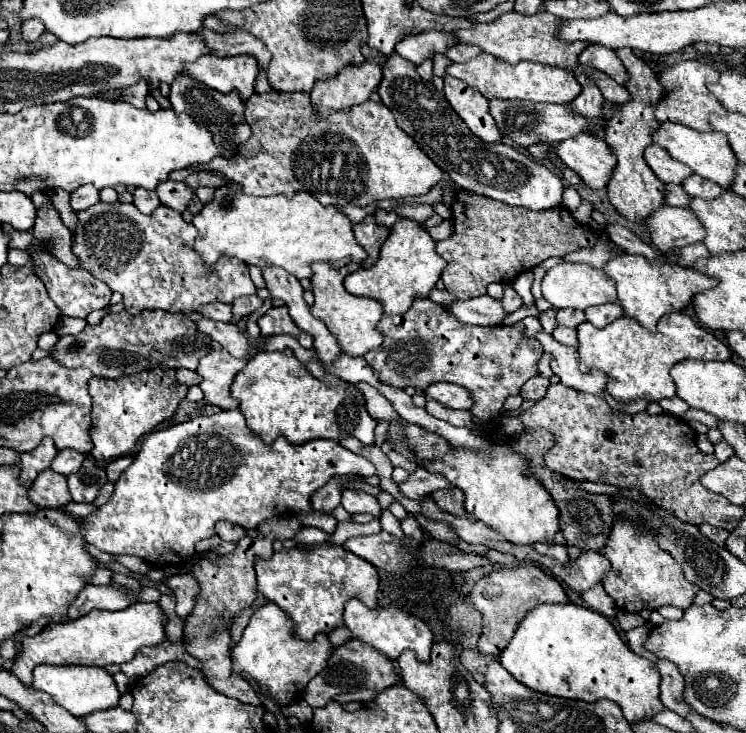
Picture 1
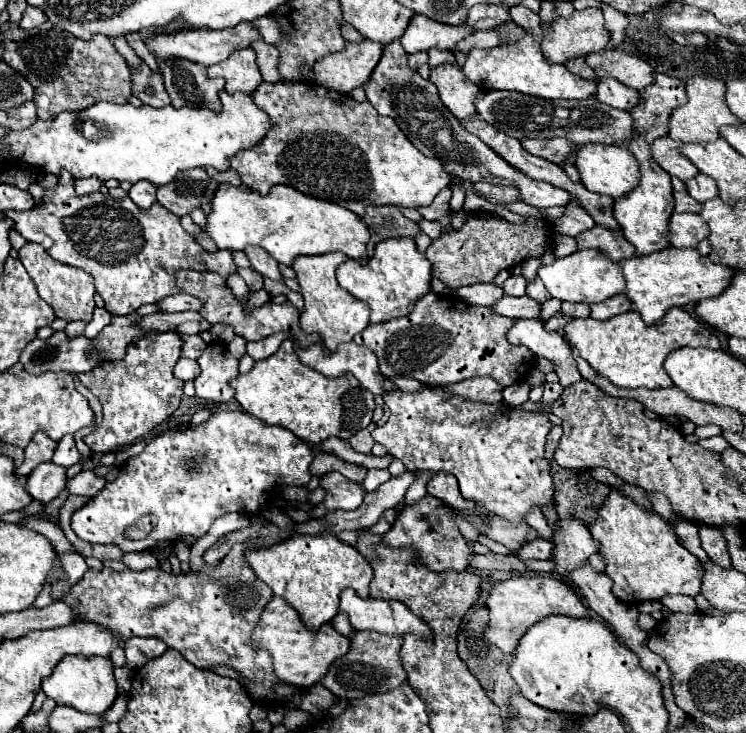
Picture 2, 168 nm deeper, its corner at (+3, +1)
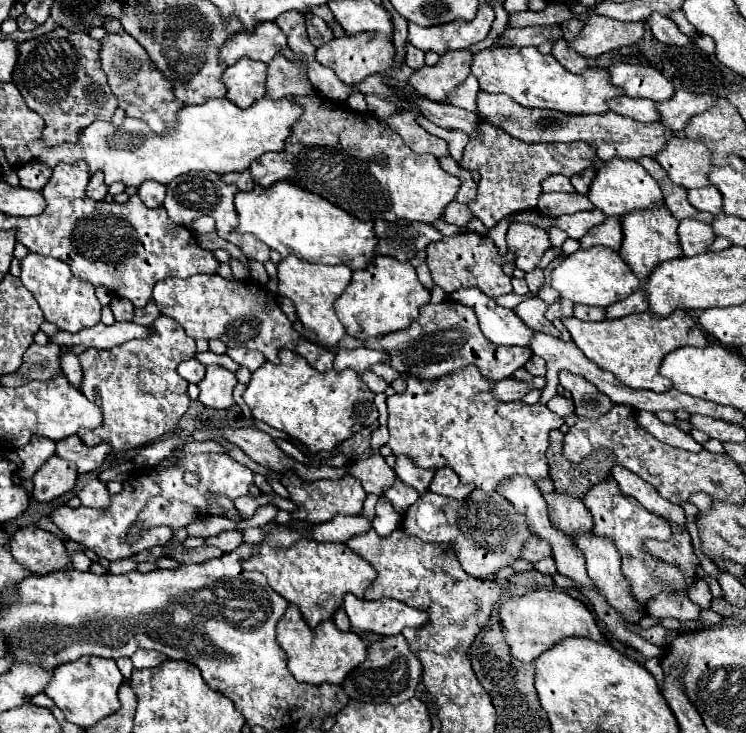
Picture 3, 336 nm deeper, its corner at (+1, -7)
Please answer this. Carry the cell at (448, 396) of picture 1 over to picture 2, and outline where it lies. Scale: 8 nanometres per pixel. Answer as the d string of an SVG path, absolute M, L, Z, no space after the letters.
M478 377L478 379L464 379L462 383L446 385L444 391L450 395L460 395L470 401L484 401L484 403L498 403L502 401L502 385L490 377Z

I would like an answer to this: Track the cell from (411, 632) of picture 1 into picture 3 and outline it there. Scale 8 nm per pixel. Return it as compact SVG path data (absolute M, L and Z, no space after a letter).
M352 593L344 597L344 611L348 613L354 629L376 635L398 635L406 627L418 629L428 623L428 615L424 611L408 607L400 601L368 601L358 599Z

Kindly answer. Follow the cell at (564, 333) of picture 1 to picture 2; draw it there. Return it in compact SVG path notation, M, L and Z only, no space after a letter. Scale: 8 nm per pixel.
M558 311L554 317L550 317L546 323L544 323L544 327L546 327L546 331L558 331L558 329L564 329L564 325L570 321L570 317L568 315L562 315L562 311Z

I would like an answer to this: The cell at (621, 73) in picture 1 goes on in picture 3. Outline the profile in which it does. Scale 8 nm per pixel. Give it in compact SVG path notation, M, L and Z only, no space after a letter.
M616 63L608 67L612 85L622 89L628 97L646 97L652 101L670 99L674 85L656 69L644 65Z

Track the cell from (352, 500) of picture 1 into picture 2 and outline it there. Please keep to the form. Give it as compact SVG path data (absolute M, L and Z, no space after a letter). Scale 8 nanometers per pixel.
M326 473L320 477L320 487L326 491L326 497L322 503L318 503L312 511L310 517L324 517L326 513L334 509L356 509L360 507L364 499L364 489L362 485L346 479L340 473Z

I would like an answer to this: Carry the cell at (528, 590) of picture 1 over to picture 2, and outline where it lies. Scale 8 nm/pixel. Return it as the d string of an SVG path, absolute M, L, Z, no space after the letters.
M542 575L542 577L512 577L508 581L498 583L488 601L486 601L490 623L486 627L484 637L502 649L504 653L514 653L518 647L518 641L524 637L524 633L538 621L550 615L566 615L566 617L588 617L588 609L582 605L576 591L566 585L564 581Z

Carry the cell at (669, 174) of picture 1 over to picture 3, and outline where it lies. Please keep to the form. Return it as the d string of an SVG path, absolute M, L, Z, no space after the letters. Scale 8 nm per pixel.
M676 137L666 143L666 147L654 157L670 175L670 179L686 189L706 187L708 171L712 167L708 147L686 137Z

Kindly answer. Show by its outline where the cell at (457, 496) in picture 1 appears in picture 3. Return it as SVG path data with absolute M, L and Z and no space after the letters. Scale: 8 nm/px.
M444 467L444 469L436 471L436 475L430 483L430 491L438 493L438 495L444 495L444 497L452 497L456 501L462 501L474 491L474 487L468 487L468 485L460 483L458 475L452 469Z

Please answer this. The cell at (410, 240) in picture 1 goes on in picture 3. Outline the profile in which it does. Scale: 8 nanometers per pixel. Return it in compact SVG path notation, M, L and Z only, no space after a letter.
M378 255L368 269L352 273L350 285L340 299L336 299L336 313L348 335L364 341L366 337L378 337L410 327L418 309L426 303L430 303L430 291L418 281L414 267L408 261L402 263L390 255Z

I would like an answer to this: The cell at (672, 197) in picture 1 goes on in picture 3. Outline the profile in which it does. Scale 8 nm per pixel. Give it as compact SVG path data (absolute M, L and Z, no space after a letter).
M644 157L642 159L642 167L648 169L648 173L658 181L662 193L664 193L664 203L668 205L670 213L676 219L696 219L696 221L704 221L704 223L712 223L714 215L712 213L704 213L704 211L696 211L688 199L686 199L686 189L676 185L668 173L662 169L660 163L656 163L652 157Z

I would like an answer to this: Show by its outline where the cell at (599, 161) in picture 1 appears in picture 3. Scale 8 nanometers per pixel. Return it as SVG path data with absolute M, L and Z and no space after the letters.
M614 157L610 161L604 161L604 165L596 171L596 177L588 191L588 199L592 201L592 205L596 209L604 211L608 217L610 215L622 217L628 211L648 209L654 203L662 203L662 191L660 191L658 183L654 181L654 177L638 161Z

